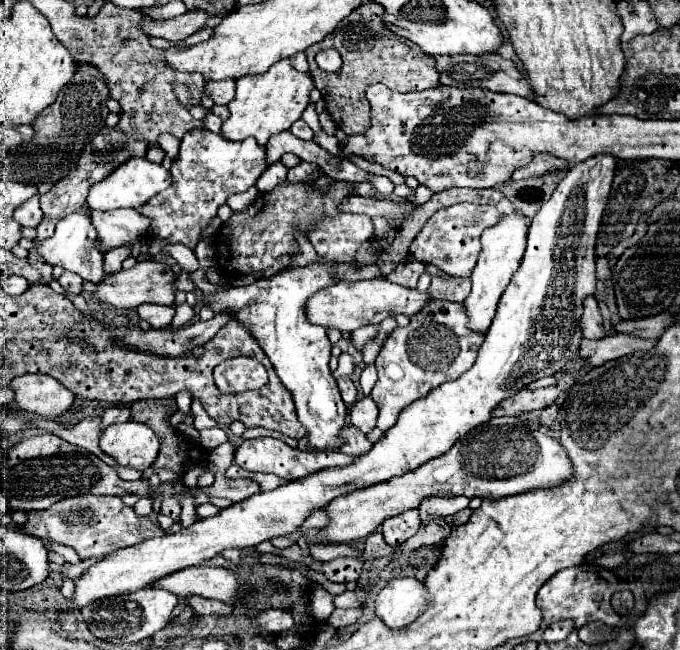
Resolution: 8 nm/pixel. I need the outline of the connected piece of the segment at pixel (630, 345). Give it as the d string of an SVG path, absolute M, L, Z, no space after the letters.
M616 333L612 337L600 339L600 341L590 341L584 339L580 345L580 357L586 359L590 365L598 367L606 361L630 355L634 351L648 351L656 345L654 339L642 339L638 335L630 335L630 333Z

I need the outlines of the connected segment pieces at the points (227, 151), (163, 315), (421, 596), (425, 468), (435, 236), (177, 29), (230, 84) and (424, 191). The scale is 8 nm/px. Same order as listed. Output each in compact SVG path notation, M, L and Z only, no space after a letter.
M194 129L186 133L180 143L178 161L172 165L172 185L152 197L152 201L148 201L144 207L140 207L140 213L152 219L146 235L162 237L172 243L178 241L194 249L200 241L202 229L216 215L218 207L224 205L230 195L248 191L252 185L256 185L266 167L266 147L258 145L252 137L234 143L206 129Z
M144 303L138 307L138 315L140 315L140 319L148 321L152 325L152 329L166 329L172 323L174 307Z
M398 577L388 581L388 585L376 597L376 617L392 629L406 627L412 623L426 607L428 593L424 585L414 577Z
M494 417L492 421L478 425L460 441L456 441L456 445L448 453L424 463L420 469L366 487L362 491L336 497L332 503L328 503L328 507L324 507L328 515L328 525L320 529L318 543L328 545L358 541L374 533L386 517L414 509L424 497L438 495L440 491L450 491L452 495L466 495L470 499L500 499L530 489L554 487L560 481L566 481L570 475L572 463L558 441L538 429L530 429L518 417Z
M458 203L448 209L436 211L416 239L410 245L412 255L422 263L432 263L440 271L456 277L466 277L472 273L478 253L480 253L480 233L494 225L500 219L500 213L494 205L474 205L474 203Z
M188 11L181 16L164 21L145 19L142 29L151 37L159 37L178 43L202 28L209 18L209 14L205 11Z
M224 79L224 81L208 81L206 89L212 95L216 105L228 105L234 99L234 83L232 79Z
M418 185L418 189L416 189L416 193L412 195L412 197L408 197L408 201L412 201L412 203L426 203L426 201L430 201L430 197L434 195L434 191L432 189L428 189L428 187L424 187L424 185Z

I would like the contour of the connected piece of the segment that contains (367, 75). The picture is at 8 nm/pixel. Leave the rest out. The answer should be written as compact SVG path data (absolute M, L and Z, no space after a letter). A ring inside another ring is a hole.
M364 1L344 21L340 21L340 25L328 37L308 47L306 51L310 73L314 77L316 89L322 93L326 111L330 113L338 129L342 129L346 135L360 135L368 131L370 127L370 104L364 98L368 85L381 82L386 83L390 89L398 89L398 91L422 91L422 89L440 85L436 59L430 55L424 55L424 51L420 51L416 45L392 33L384 25L382 17L384 17L384 7L380 3ZM328 47L336 49L344 61L342 69L336 73L322 71L314 61L314 55Z

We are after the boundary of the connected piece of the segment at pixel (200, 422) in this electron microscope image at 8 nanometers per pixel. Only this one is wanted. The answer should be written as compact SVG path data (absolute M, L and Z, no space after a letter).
M198 401L192 403L192 417L194 417L194 427L196 427L198 431L210 429L210 427L216 427L216 425L218 425L214 419L210 419L210 417L206 415L206 411L202 409L202 405L200 405Z

